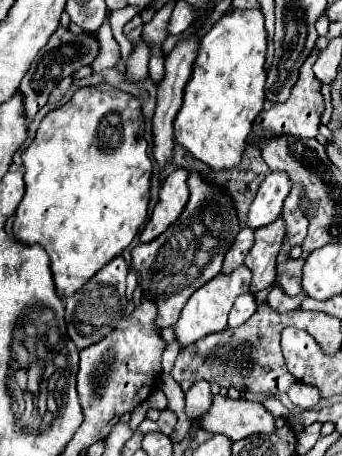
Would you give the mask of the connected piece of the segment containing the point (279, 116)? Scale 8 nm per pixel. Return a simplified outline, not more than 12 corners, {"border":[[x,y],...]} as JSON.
{"border":[[320,50],[302,64],[290,98],[262,112],[254,140],[274,134],[318,136],[322,82],[312,72]]}

